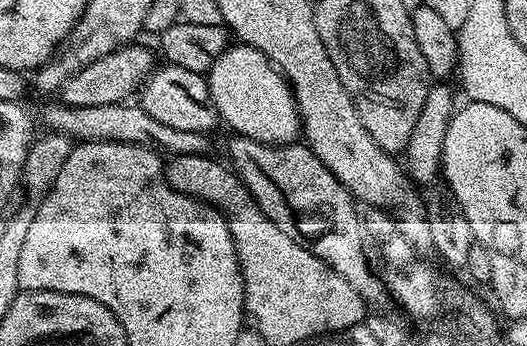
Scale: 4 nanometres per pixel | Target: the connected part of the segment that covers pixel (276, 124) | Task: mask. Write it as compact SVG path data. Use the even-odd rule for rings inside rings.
M234 43L216 60L207 73L213 105L220 123L238 136L264 144L292 144L298 139L301 118L285 77L259 50L250 44Z

